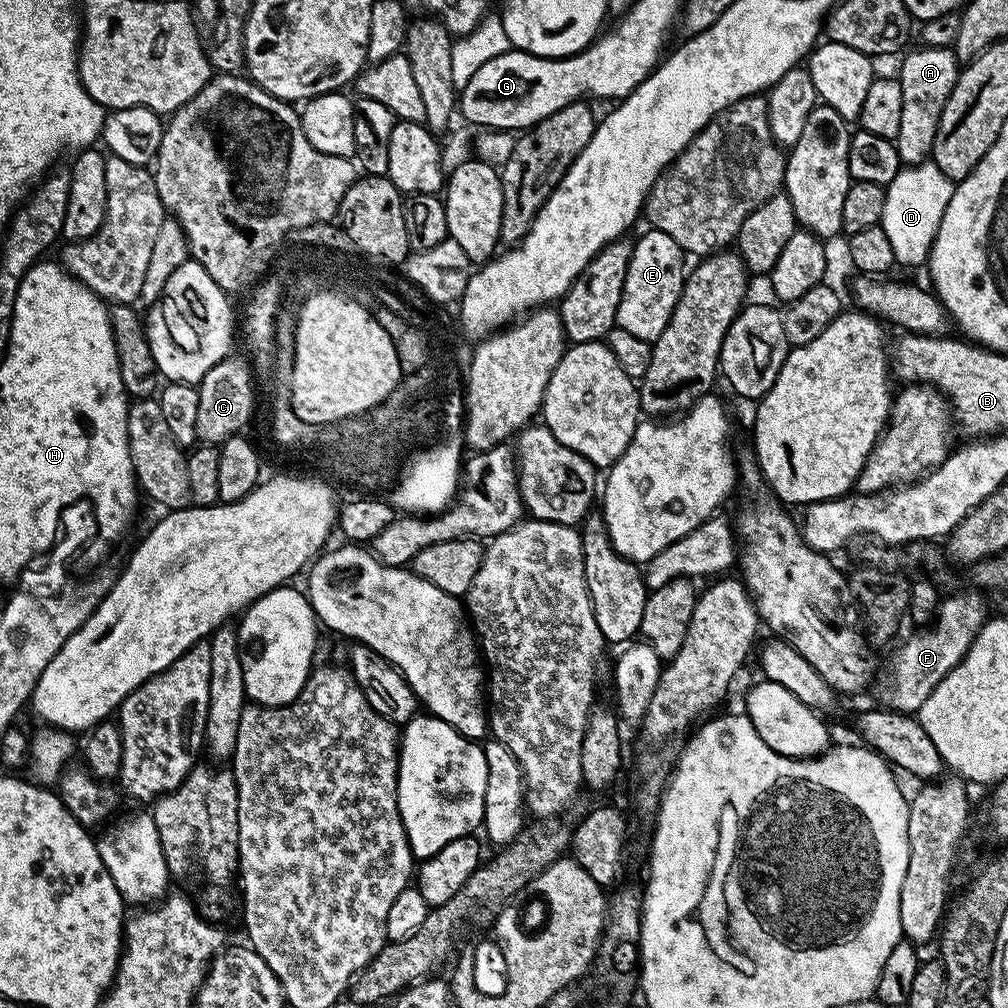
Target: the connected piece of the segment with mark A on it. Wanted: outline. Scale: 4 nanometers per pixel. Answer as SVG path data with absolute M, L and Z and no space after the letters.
M914 48L903 57L905 60L901 62L898 73L902 86L902 126L898 126L894 143L900 163L904 166L923 164L931 157L940 115L960 77L962 67L952 48Z

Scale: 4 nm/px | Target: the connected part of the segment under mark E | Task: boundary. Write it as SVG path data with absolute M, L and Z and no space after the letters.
M649 227L640 237L635 237L630 266L626 270L626 282L622 286L622 302L618 302L616 327L635 334L649 342L654 342L666 330L666 322L670 322L670 314L674 314L674 306L678 306L678 298L684 289L686 267L684 249L670 238L670 234L662 234L662 230Z

